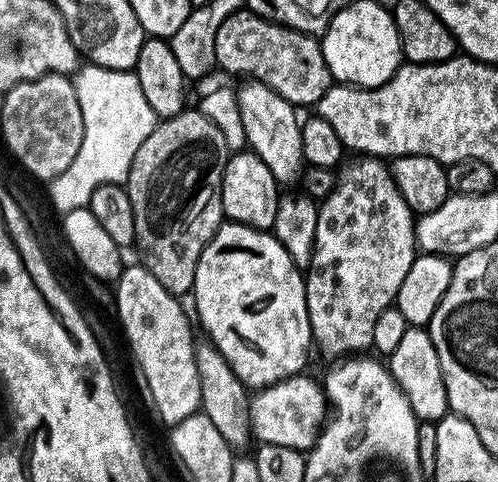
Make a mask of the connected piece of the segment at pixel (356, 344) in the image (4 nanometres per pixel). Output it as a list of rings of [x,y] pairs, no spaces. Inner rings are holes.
[[[365,155],[356,158],[353,164],[347,164],[339,169],[332,193],[319,201],[314,254],[304,278],[306,306],[315,347],[320,347],[328,356],[336,356],[332,358],[348,358],[353,354],[367,353],[372,348],[378,317],[384,308],[395,305],[398,286],[402,286],[402,278],[406,278],[418,255],[417,217],[410,206],[406,206],[406,198],[402,198],[394,182],[391,167],[383,159]]]

